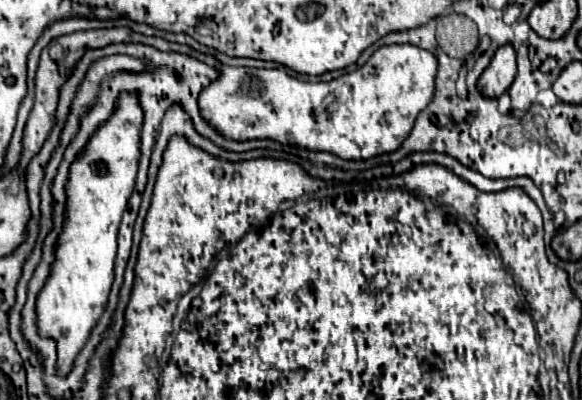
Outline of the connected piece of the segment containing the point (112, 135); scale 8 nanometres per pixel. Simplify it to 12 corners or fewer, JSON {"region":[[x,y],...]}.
{"region":[[119,94],[69,166],[35,306],[71,372],[107,306],[143,110]]}

